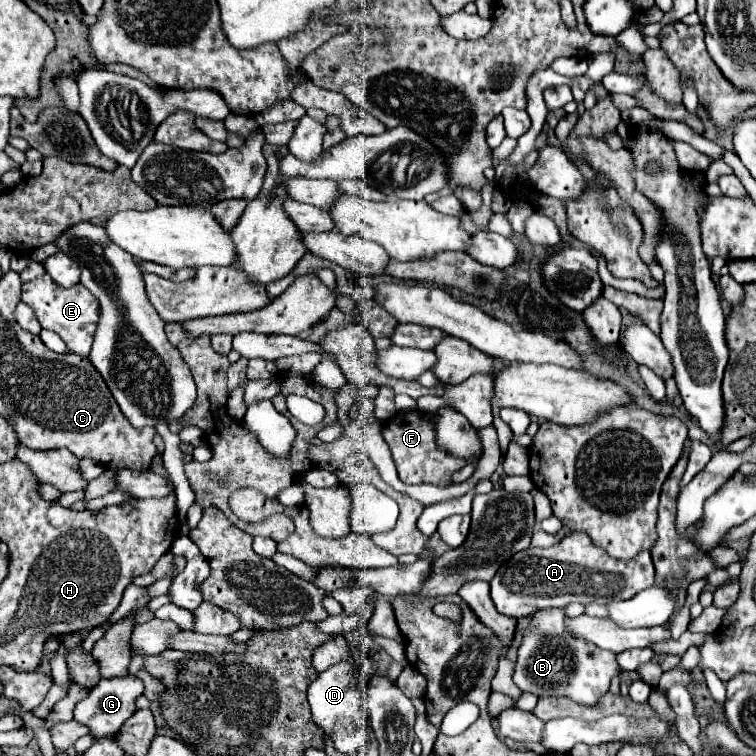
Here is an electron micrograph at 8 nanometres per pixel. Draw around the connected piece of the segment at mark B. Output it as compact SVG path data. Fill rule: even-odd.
M548 608L532 614L532 632L528 632L518 648L514 684L536 696L568 696L580 704L596 704L610 688L610 680L618 674L616 654L600 650L594 644L576 640L564 628L564 610Z

